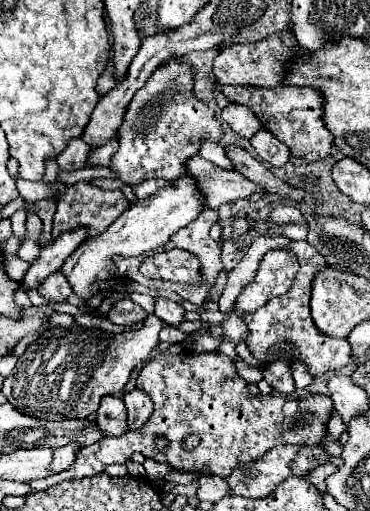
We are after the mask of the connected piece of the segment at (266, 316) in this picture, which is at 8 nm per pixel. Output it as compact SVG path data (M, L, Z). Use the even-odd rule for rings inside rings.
M292 241L290 247L286 247L286 249L290 249L298 257L300 271L296 273L294 283L284 297L274 297L268 301L268 305L260 307L256 313L244 315L244 321L250 329L246 345L254 357L258 357L262 361L270 361L270 357L268 357L270 347L274 347L280 341L292 341L296 345L298 357L308 365L310 373L324 375L328 371L338 371L350 363L350 343L348 343L348 339L328 337L328 335L320 333L320 329L316 329L312 315L310 315L312 277L318 269L322 269L326 265L326 259L320 253L316 253L316 249L312 249L312 245L308 245L308 241Z

